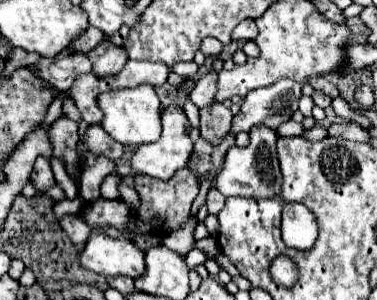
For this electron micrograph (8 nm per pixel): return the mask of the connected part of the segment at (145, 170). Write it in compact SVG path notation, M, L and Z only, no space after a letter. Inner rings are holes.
M165 107L161 111L161 123L163 123L163 133L161 133L161 139L157 143L151 143L151 145L139 145L137 151L133 153L131 157L131 169L133 173L137 175L149 175L149 177L155 177L155 179L169 179L173 177L175 171L183 169L193 153L193 141L189 139L189 119L187 115L183 113L181 107Z

